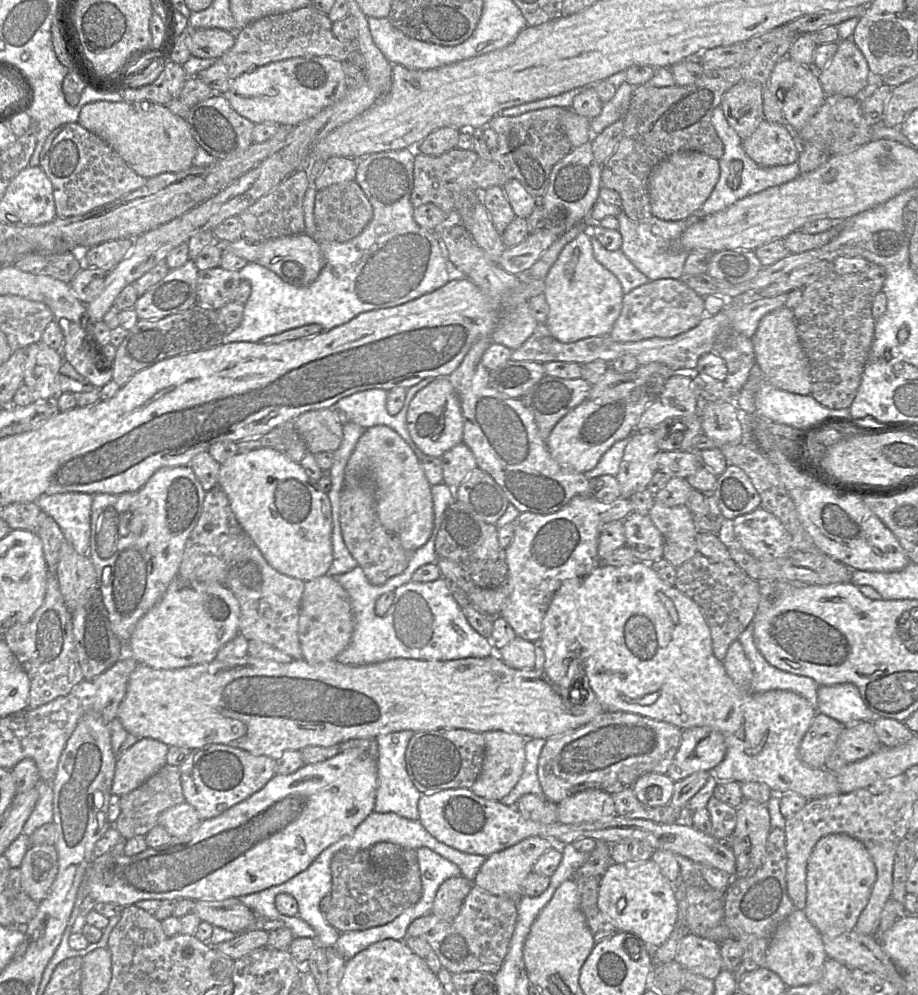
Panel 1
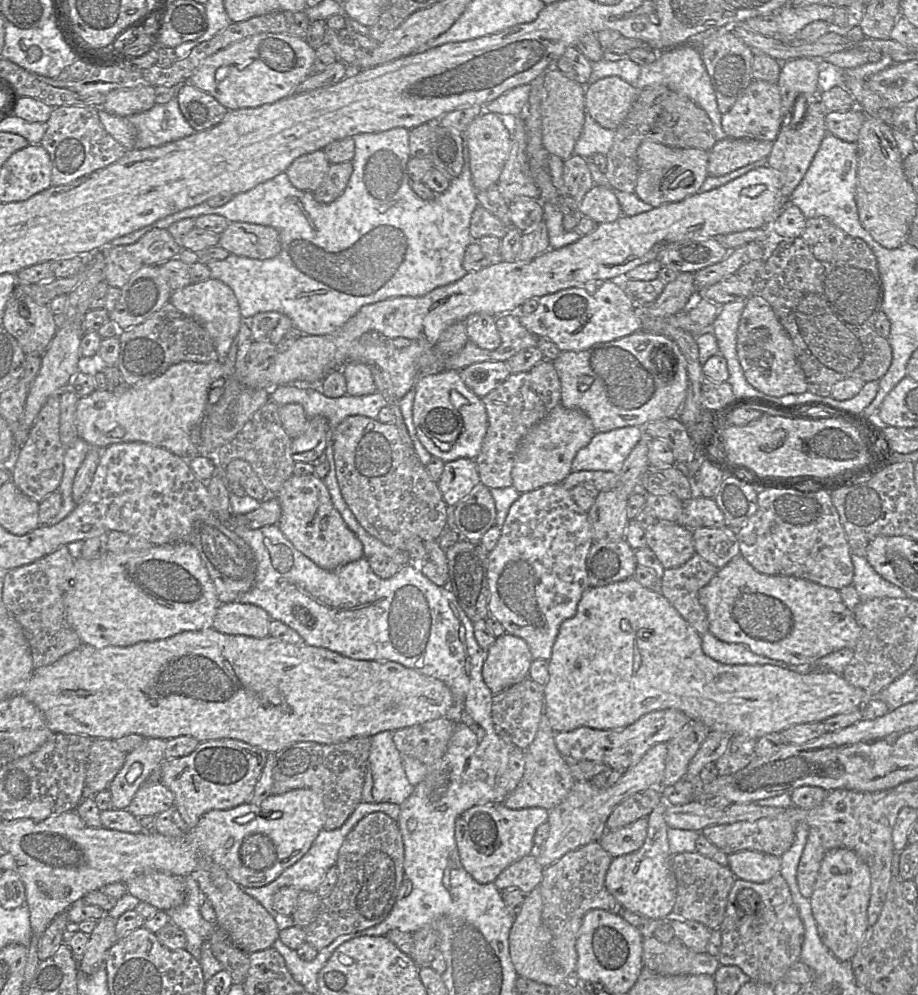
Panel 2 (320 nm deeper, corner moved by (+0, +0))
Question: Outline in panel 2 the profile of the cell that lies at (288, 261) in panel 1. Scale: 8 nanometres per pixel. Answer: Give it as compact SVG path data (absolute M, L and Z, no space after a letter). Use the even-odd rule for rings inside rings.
M230 222L218 245L228 253L251 259L271 259L281 250L279 232L270 226Z

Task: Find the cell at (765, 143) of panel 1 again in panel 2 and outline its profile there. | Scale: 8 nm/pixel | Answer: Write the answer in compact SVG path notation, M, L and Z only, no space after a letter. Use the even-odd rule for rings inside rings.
M753 79L731 109L722 116L725 134L732 139L752 139L774 142L782 122L781 93L777 83Z

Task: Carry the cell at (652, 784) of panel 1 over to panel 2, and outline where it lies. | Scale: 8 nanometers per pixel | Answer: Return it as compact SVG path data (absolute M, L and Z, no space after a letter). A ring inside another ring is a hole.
M664 800L648 816L648 832L643 845L629 854L613 858L605 877L605 886L614 898L634 913L651 919L672 915L676 901L676 879L671 867L668 825L664 814L668 803Z

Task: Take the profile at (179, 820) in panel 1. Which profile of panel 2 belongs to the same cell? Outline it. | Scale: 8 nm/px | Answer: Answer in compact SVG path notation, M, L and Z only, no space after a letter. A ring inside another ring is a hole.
M161 782L146 783L135 793L127 810L135 817L159 815L174 806L174 794Z

